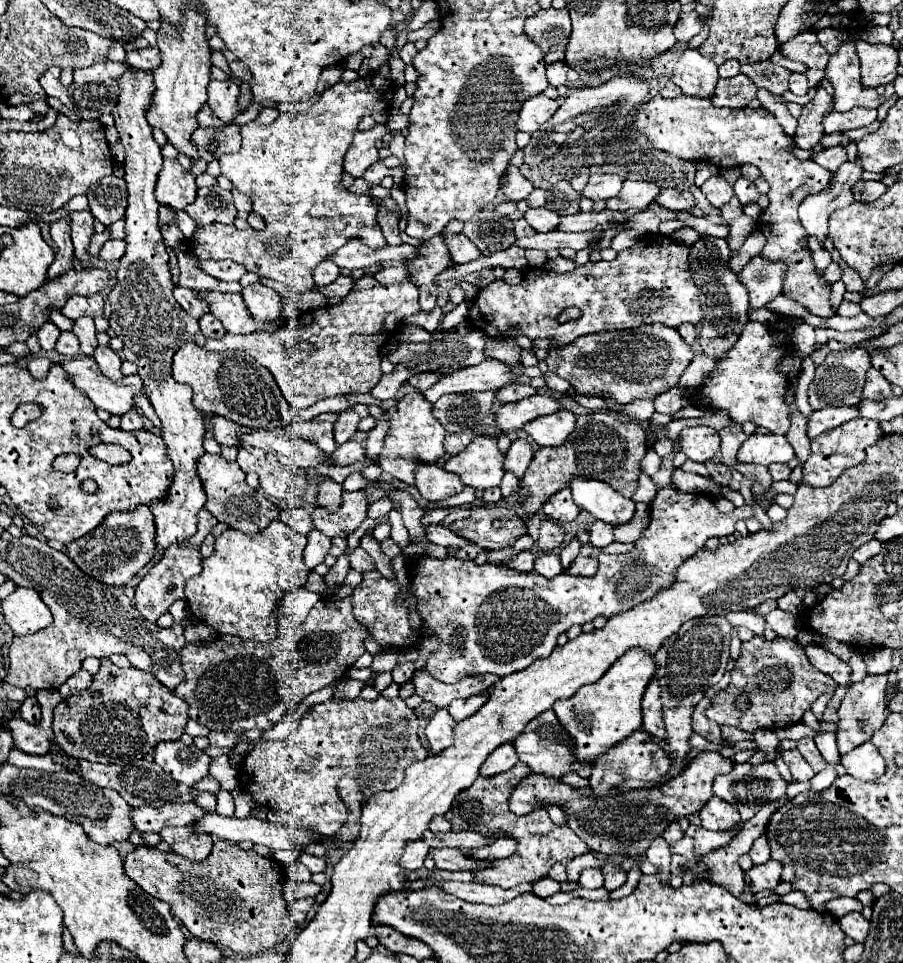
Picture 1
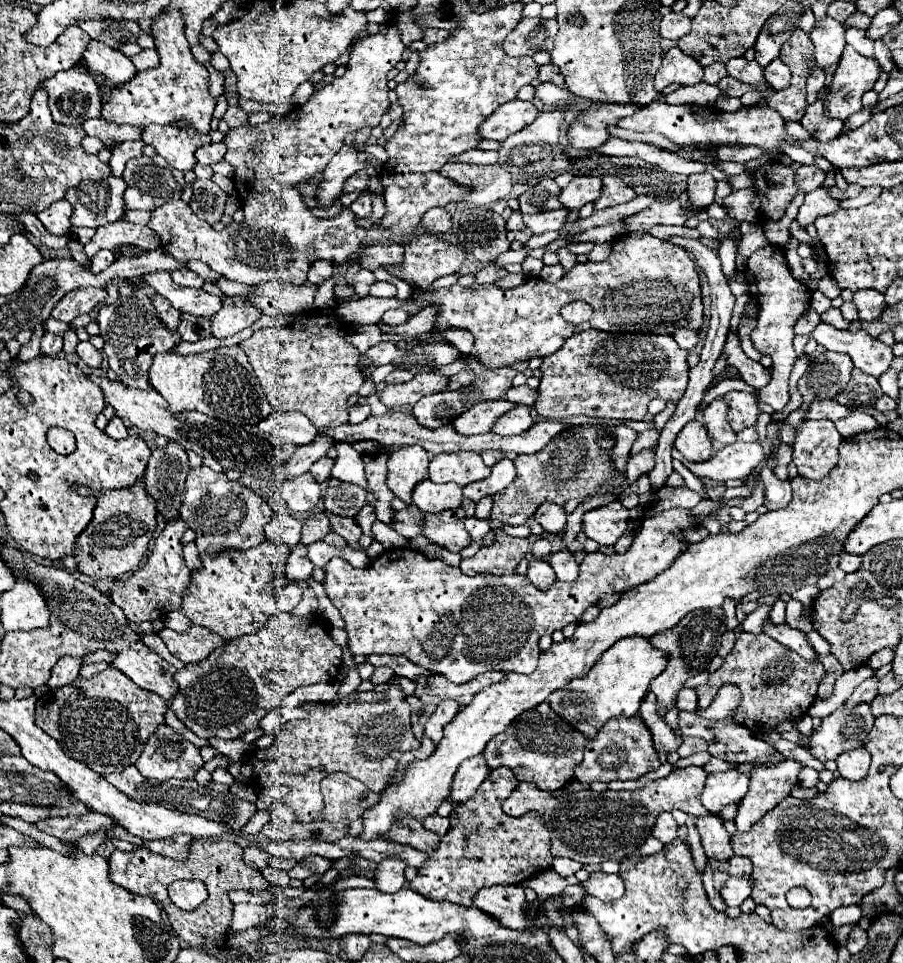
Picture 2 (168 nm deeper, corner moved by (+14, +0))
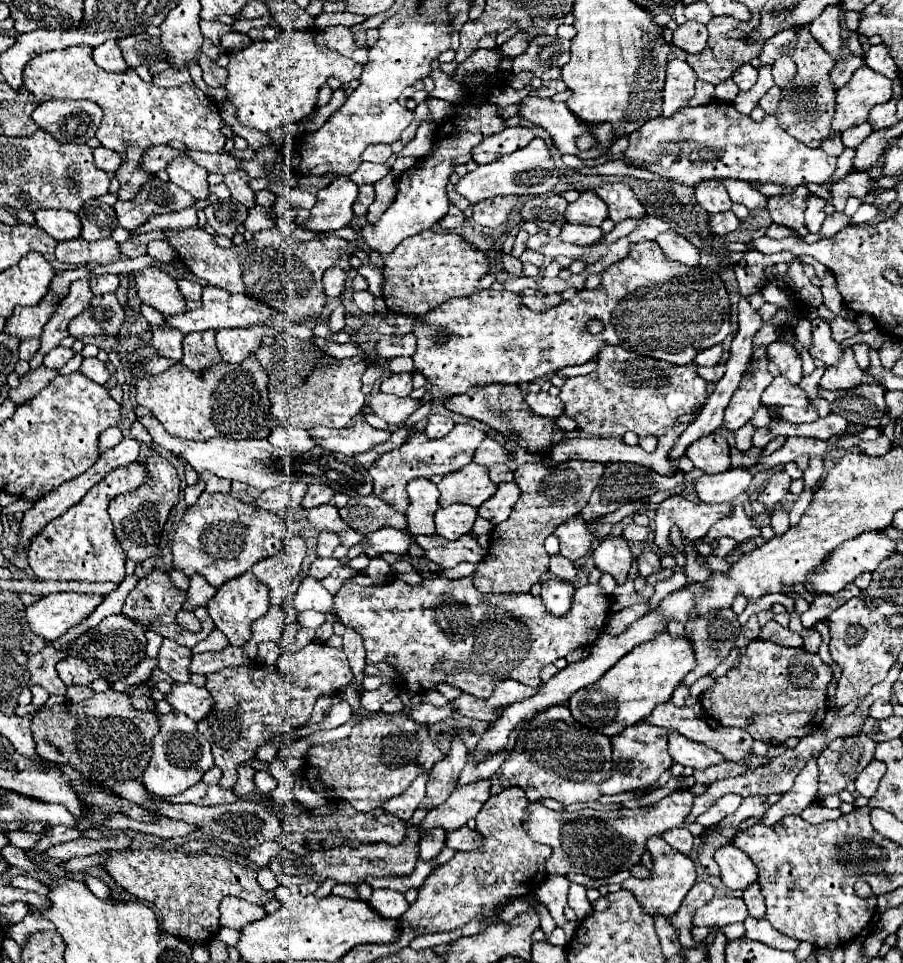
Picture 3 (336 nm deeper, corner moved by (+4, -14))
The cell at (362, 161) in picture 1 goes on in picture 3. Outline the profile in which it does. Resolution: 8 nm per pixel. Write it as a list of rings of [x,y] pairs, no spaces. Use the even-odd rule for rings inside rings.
[[[336,178],[328,188],[322,188],[318,194],[310,218],[304,222],[304,230],[310,232],[332,232],[342,226],[348,226],[354,218],[352,204],[358,196],[358,186],[346,178]]]

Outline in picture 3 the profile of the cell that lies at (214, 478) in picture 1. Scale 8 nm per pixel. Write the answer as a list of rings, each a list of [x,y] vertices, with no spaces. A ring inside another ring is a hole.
[[[202,492],[194,506],[182,516],[174,542],[172,542],[172,566],[184,572],[188,578],[200,574],[214,588],[248,572],[256,562],[280,552],[286,536],[284,522],[268,512],[252,508],[228,494]]]

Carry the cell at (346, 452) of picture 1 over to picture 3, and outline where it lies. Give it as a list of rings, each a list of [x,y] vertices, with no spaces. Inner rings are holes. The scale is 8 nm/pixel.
[[[316,484],[316,486],[308,486],[304,498],[302,498],[302,508],[304,510],[310,510],[310,508],[316,508],[316,506],[322,506],[322,504],[328,504],[332,500],[334,492],[324,486],[324,484]]]

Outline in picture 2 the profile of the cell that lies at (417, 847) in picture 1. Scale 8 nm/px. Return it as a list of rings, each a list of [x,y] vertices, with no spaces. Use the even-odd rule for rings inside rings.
[[[390,856],[382,860],[374,876],[376,888],[382,892],[398,892],[406,882],[404,870],[406,870],[406,862],[400,856]]]

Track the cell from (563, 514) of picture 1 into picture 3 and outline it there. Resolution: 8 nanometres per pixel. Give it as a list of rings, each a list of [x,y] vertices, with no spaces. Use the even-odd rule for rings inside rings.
[[[572,516],[572,520],[560,524],[554,534],[560,538],[560,554],[570,562],[578,562],[598,542],[598,536],[592,536],[586,530],[586,522],[580,516]]]

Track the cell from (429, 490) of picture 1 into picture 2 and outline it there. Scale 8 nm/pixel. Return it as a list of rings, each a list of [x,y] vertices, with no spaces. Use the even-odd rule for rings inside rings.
[[[422,480],[414,492],[412,502],[424,512],[442,512],[456,510],[462,504],[462,488],[454,482],[436,484],[432,480]]]

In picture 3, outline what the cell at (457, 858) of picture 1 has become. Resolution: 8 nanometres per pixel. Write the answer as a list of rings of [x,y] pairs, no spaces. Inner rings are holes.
[[[266,842],[266,844],[260,844],[260,846],[252,848],[252,850],[248,850],[248,852],[244,854],[244,858],[248,858],[252,864],[264,868],[264,866],[268,866],[268,862],[270,862],[278,852],[280,852],[280,844],[278,844],[278,842]]]

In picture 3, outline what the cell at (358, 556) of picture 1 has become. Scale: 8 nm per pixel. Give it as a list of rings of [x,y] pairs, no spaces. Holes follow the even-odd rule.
[[[322,532],[322,534],[318,536],[316,556],[318,556],[318,558],[328,558],[328,556],[332,556],[332,552],[334,552],[334,548],[336,548],[338,544],[340,544],[340,542],[336,540],[336,534],[330,534],[330,532]]]

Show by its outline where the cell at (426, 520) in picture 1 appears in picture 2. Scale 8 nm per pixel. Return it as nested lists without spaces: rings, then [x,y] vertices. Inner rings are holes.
[[[502,458],[500,462],[496,462],[496,464],[492,466],[490,478],[480,480],[480,482],[474,482],[474,484],[462,488],[462,494],[464,494],[464,498],[478,502],[482,496],[496,494],[496,492],[504,490],[508,484],[512,484],[514,478],[516,478],[514,462],[512,462],[510,458]]]

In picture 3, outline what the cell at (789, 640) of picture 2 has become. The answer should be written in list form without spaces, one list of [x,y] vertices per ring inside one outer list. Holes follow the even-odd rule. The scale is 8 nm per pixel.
[[[774,620],[766,622],[766,624],[760,628],[758,640],[770,640],[770,642],[780,644],[780,646],[802,646],[800,634],[792,632],[790,628],[784,628],[784,626],[776,624]]]

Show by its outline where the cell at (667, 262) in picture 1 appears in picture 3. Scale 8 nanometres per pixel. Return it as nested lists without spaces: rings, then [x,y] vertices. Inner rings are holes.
[[[644,240],[644,242],[636,242],[636,244],[630,244],[630,252],[624,260],[612,264],[610,268],[606,268],[602,272],[602,282],[598,288],[594,290],[580,290],[572,300],[564,300],[560,302],[558,306],[550,308],[548,312],[532,312],[528,310],[524,304],[522,304],[522,296],[514,294],[514,292],[508,292],[508,290],[502,290],[502,292],[494,292],[494,290],[482,290],[480,294],[476,296],[470,296],[470,298],[458,298],[458,300],[448,300],[444,302],[442,306],[434,308],[432,312],[428,312],[428,316],[424,316],[424,320],[416,320],[416,326],[414,326],[414,336],[418,338],[418,348],[416,348],[416,354],[412,356],[414,360],[414,370],[420,372],[430,384],[438,386],[440,390],[448,392],[448,394],[462,394],[466,390],[470,390],[474,384],[476,386],[484,386],[484,384],[490,384],[490,382],[500,382],[500,384],[524,384],[524,382],[532,382],[534,378],[540,378],[544,374],[550,374],[550,372],[556,372],[564,366],[578,366],[578,364],[586,364],[592,360],[592,356],[596,356],[600,350],[602,350],[602,344],[612,344],[612,346],[622,346],[630,352],[636,352],[640,356],[648,356],[648,358],[656,358],[656,360],[664,360],[668,364],[674,364],[674,366],[680,366],[680,364],[690,364],[694,362],[696,354],[710,348],[710,346],[716,346],[720,342],[724,342],[724,338],[732,332],[730,328],[730,298],[728,298],[728,292],[724,288],[724,282],[722,278],[718,276],[718,272],[712,272],[712,270],[706,270],[704,266],[686,266],[686,264],[680,264],[680,262],[674,262],[670,258],[666,258],[666,254],[660,250],[660,246],[654,242],[654,240]],[[588,320],[600,320],[604,324],[604,330],[600,334],[590,334],[586,330],[586,324]],[[440,330],[446,330],[450,336],[448,340],[438,346],[436,344],[436,332]]]

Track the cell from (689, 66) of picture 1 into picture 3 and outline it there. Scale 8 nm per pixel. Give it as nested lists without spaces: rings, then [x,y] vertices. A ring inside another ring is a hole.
[[[670,60],[666,66],[666,84],[664,84],[664,92],[662,92],[662,116],[672,116],[676,110],[688,106],[688,100],[694,96],[694,82],[696,82],[696,74],[694,70],[684,62],[684,60]]]

